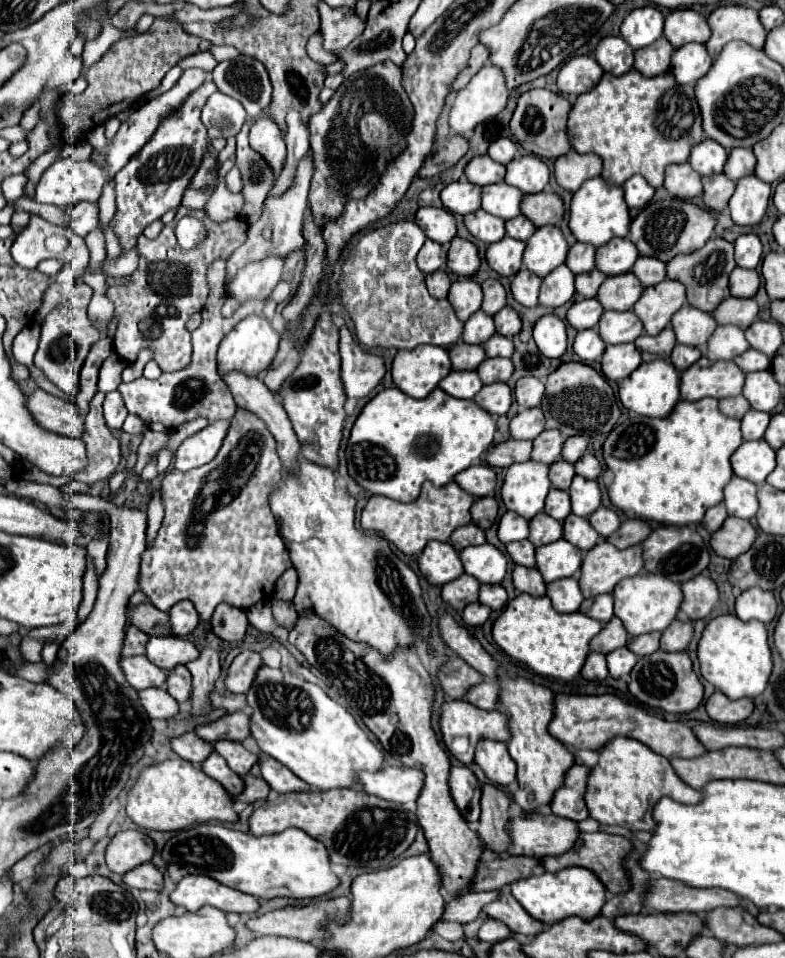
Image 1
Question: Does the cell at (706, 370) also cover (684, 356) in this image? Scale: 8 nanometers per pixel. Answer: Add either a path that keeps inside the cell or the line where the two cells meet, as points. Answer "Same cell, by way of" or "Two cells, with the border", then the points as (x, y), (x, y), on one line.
Two cells, with the border (680, 374), (683, 374), (683, 371), (686, 371), (691, 365), (693, 365), (693, 363), (695, 363), (695, 361), (698, 361), (704, 354)

